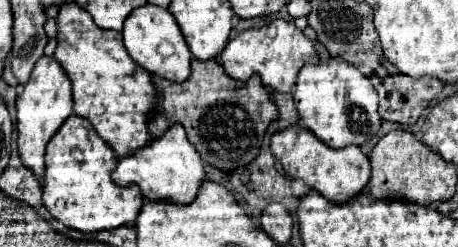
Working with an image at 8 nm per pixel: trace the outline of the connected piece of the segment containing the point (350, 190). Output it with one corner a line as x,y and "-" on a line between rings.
292,124
290,128
274,134
270,150
290,178
304,180
312,190
316,190
318,194
322,194
334,204
344,204
356,198
368,186
370,162
358,146
348,146
344,150
332,150
324,146
324,142
320,142
314,134
310,134
310,130
302,128
300,124

